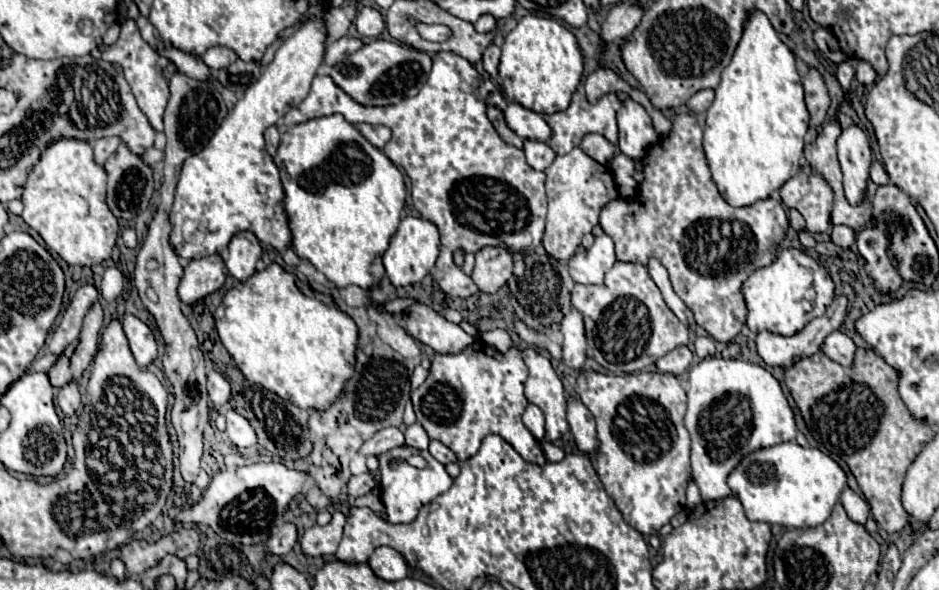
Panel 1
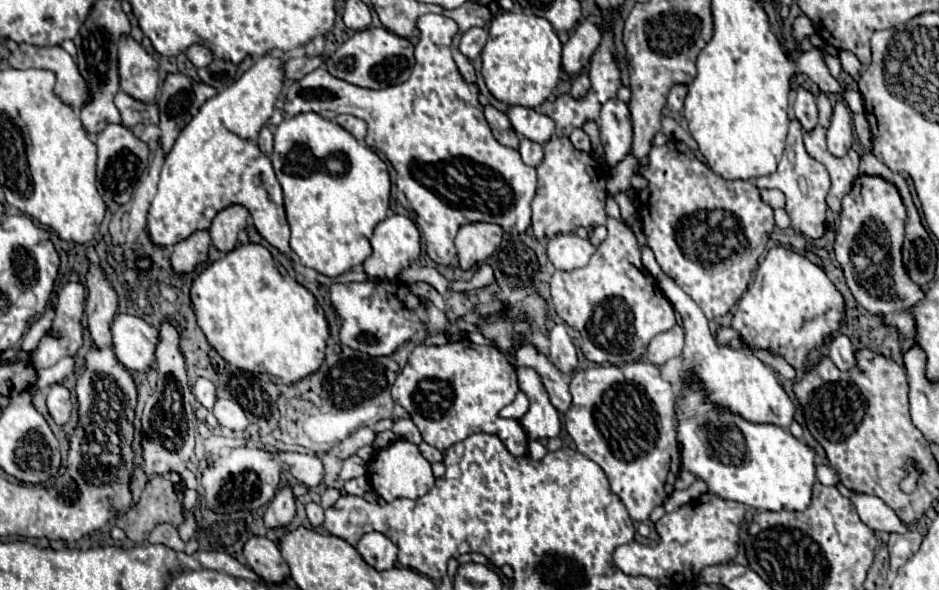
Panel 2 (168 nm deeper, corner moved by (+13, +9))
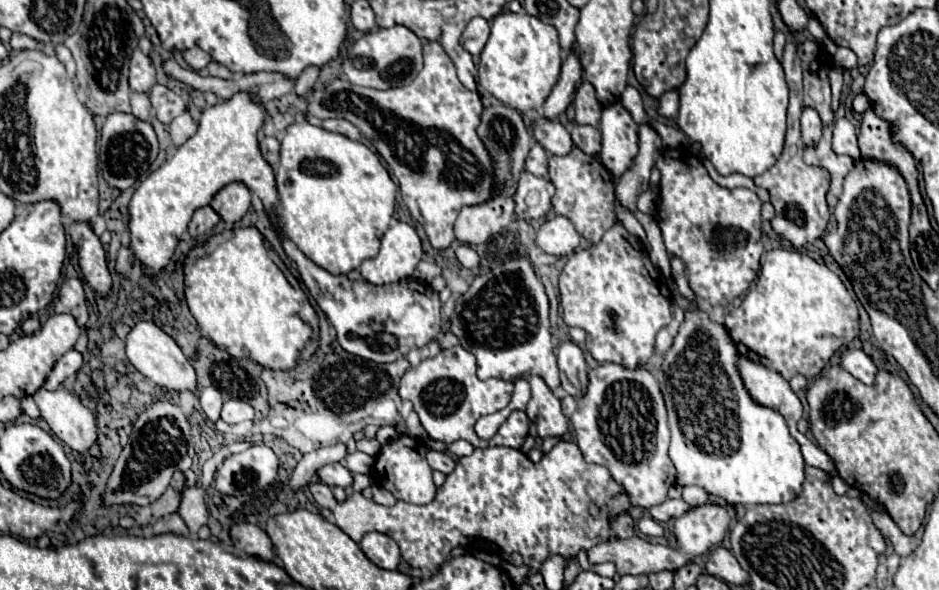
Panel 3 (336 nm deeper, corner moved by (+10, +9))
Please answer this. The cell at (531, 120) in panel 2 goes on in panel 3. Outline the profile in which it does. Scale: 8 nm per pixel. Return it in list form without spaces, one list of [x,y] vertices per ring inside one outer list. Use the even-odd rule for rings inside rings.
[[[540,117],[532,123],[532,133],[536,141],[552,155],[564,155],[572,149],[572,139],[560,121]]]

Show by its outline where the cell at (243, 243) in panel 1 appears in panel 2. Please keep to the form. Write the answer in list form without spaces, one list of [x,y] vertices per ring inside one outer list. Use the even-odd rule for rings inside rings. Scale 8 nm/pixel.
[[[229,205],[213,217],[209,233],[211,233],[213,245],[221,253],[227,253],[239,245],[239,233],[247,227],[247,217],[249,217],[249,211],[243,205]]]

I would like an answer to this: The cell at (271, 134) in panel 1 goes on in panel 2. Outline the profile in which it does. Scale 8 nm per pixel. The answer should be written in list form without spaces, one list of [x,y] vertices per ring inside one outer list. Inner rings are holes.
[[[263,127],[263,129],[259,131],[257,145],[259,145],[259,149],[261,149],[265,155],[271,155],[271,153],[273,153],[273,135],[271,135],[271,131],[269,131],[267,127]]]

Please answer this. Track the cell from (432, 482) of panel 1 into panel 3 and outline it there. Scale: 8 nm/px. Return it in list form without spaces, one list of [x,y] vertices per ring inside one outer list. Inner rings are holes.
[[[400,435],[398,439],[386,443],[380,449],[376,463],[374,463],[372,479],[380,487],[390,491],[396,499],[416,503],[416,505],[426,505],[432,501],[432,497],[436,493],[436,485],[432,481],[432,467],[426,463],[426,453],[428,453],[426,443],[422,443],[414,437],[408,437],[408,435]]]

